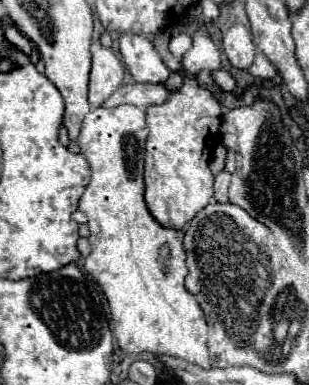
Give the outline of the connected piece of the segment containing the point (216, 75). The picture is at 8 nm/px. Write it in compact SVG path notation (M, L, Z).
M221 67L221 69L211 71L211 77L215 79L215 83L217 83L225 93L233 93L233 89L237 87L237 85L235 85L235 79L231 77L231 73L229 73L229 71L225 71L223 67Z

